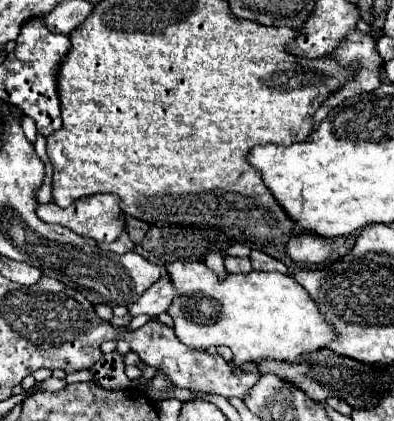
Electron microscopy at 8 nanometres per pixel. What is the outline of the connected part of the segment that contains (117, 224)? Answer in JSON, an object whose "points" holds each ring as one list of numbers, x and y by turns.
{"points":[[94,194,94,196,86,196,86,198,76,200,68,208,60,208,54,202,48,202,48,204,42,204,36,212,38,212,40,220,52,222,52,224,62,224,62,226,70,228,72,232,76,232,80,236,94,238,96,242,114,242,122,232,126,232,124,212,120,208,120,198,116,194]]}

